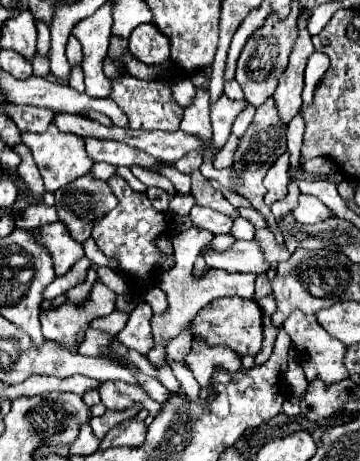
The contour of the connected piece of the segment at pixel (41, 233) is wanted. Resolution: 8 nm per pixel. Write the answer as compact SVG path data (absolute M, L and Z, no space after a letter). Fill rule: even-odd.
M53 222L41 228L35 228L37 240L47 246L55 260L55 274L63 276L71 270L71 266L85 256L83 244L75 242L63 222Z

